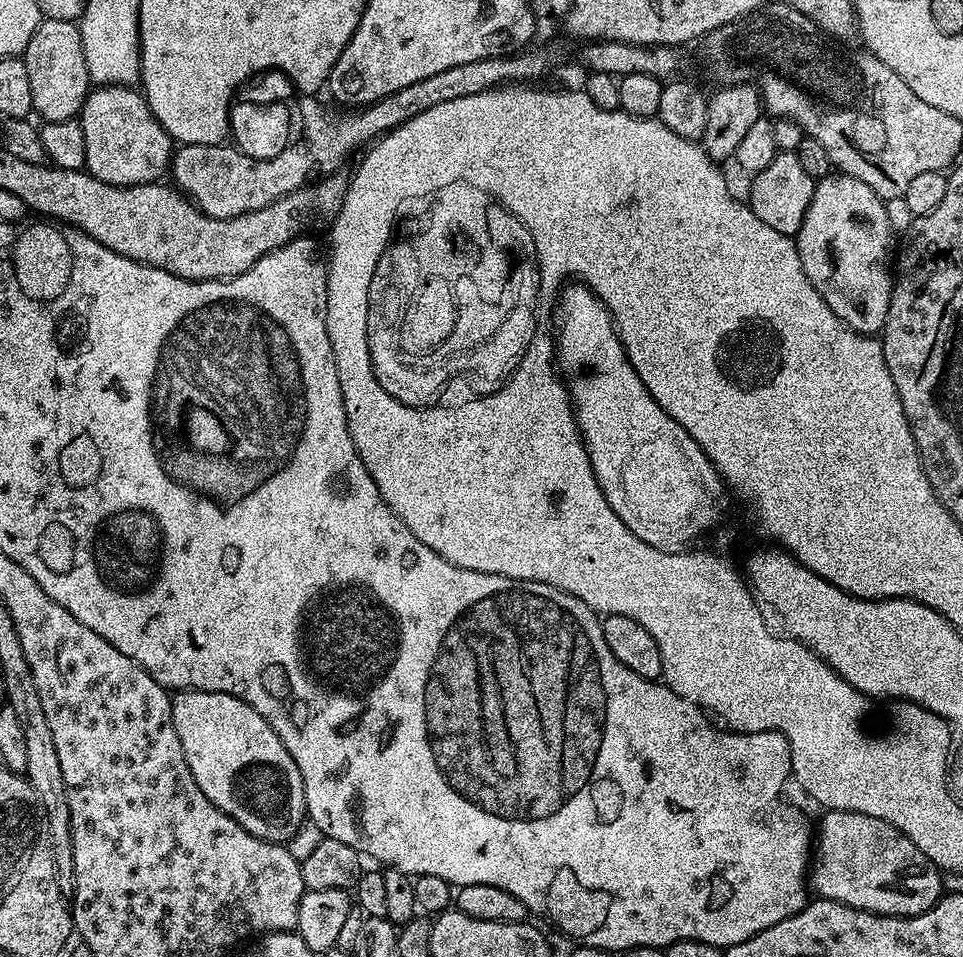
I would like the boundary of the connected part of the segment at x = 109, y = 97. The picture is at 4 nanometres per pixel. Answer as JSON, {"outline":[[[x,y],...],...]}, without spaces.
{"outline":[[[96,86],[84,99],[80,108],[79,122],[82,132],[86,134],[86,162],[84,168],[94,178],[107,184],[117,184],[127,188],[134,184],[154,184],[160,176],[169,171],[174,151],[174,141],[166,129],[160,125],[158,118],[150,110],[143,91],[132,86]]]}

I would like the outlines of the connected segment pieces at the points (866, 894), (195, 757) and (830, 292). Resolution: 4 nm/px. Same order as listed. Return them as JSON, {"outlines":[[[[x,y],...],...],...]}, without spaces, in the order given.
{"outlines":[[[[828,810],[823,815],[824,817],[820,820],[820,828],[818,824],[814,832],[814,855],[810,860],[810,888],[817,897],[842,902],[851,908],[861,908],[879,916],[917,916],[930,910],[940,901],[942,895],[941,869],[937,868],[934,862],[930,862],[930,858],[926,858],[926,854],[922,854],[922,850],[918,850],[918,846],[914,846],[914,842],[910,842],[910,838],[906,838],[906,834],[902,834],[897,828],[890,826],[890,822],[882,822],[882,818],[870,818],[870,814],[854,814],[853,812]]],[[[180,690],[171,697],[171,701],[174,730],[178,734],[178,742],[182,742],[182,754],[186,754],[186,766],[190,766],[190,774],[194,774],[194,782],[198,782],[198,790],[202,790],[202,794],[206,794],[206,798],[210,798],[210,802],[214,802],[214,806],[218,806],[218,810],[230,814],[234,818],[234,822],[238,822],[238,826],[242,826],[247,832],[254,834],[254,838],[262,838],[271,844],[287,845],[288,841],[294,838],[298,829],[306,823],[308,815],[306,794],[302,786],[302,774],[298,770],[294,758],[290,758],[290,750],[286,750],[282,738],[278,738],[278,734],[269,726],[266,718],[262,718],[262,714],[258,714],[258,710],[251,708],[245,700],[239,700],[236,696],[221,692]]],[[[843,174],[815,181],[806,216],[794,243],[806,278],[848,328],[862,336],[879,333],[890,310],[894,283],[894,240],[888,205],[866,182]]]]}

